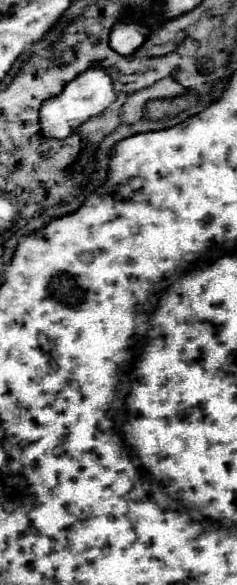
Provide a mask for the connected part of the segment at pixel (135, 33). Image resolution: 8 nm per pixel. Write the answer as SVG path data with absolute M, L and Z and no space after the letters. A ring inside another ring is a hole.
M128 18L112 28L110 46L122 56L130 56L142 46L146 36L148 36L148 26L142 26L138 18Z

